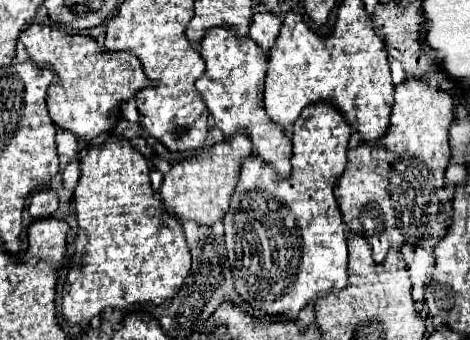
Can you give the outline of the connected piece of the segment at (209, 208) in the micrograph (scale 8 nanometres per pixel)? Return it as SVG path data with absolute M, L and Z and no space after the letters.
M233 134L233 138L225 138L223 142L213 144L211 148L201 150L201 154L181 160L171 166L161 184L161 200L167 206L167 212L177 216L179 220L195 220L197 224L211 226L223 220L229 210L229 200L239 182L241 160L249 156L253 150L249 138L245 134Z

